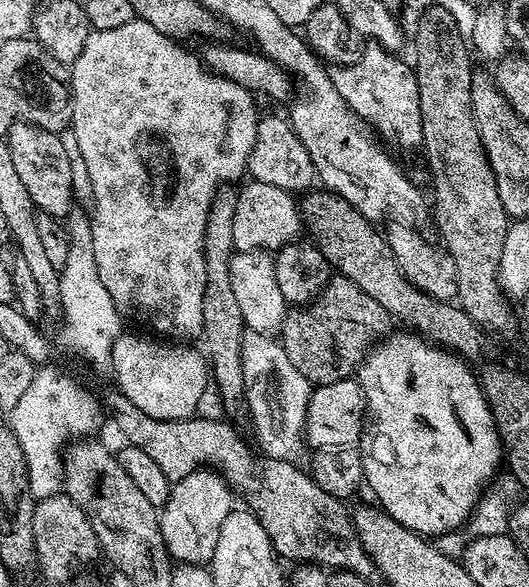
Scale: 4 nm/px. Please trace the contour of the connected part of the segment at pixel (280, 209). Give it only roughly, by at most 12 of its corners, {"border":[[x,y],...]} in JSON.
{"border":[[254,179],[237,192],[234,249],[298,239],[294,193]]}

